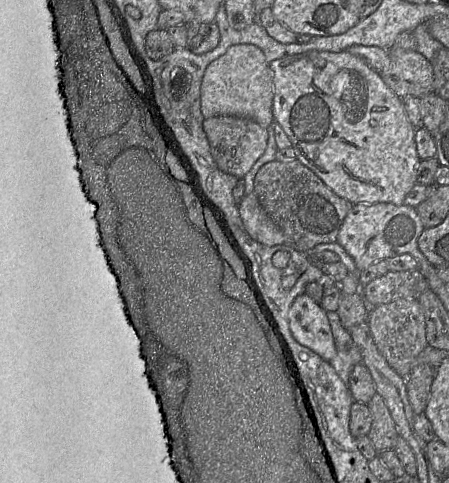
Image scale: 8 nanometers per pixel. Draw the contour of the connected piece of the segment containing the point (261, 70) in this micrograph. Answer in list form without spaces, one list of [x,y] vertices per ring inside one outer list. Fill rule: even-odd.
[[[237,44],[229,47],[206,68],[201,85],[201,110],[204,118],[214,116],[238,116],[249,118],[264,128],[274,121],[273,71],[263,51],[253,44]]]

